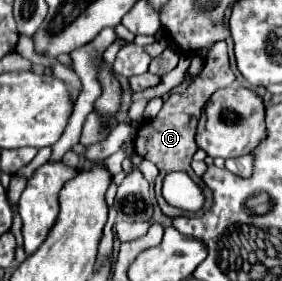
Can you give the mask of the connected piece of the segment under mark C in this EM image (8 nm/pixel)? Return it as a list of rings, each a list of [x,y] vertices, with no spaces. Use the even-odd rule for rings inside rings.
[[[216,42],[216,44],[212,44],[210,50],[208,50],[208,56],[206,56],[206,66],[204,66],[204,70],[194,78],[194,82],[192,82],[184,92],[172,94],[172,96],[164,102],[164,106],[162,106],[162,110],[158,112],[158,116],[144,120],[144,122],[138,126],[138,130],[136,130],[134,152],[136,152],[138,156],[142,156],[142,158],[154,162],[154,164],[158,166],[160,174],[158,174],[158,178],[156,178],[156,198],[158,198],[160,210],[162,210],[166,216],[170,216],[170,218],[176,218],[176,216],[182,215],[202,215],[204,212],[210,210],[213,205],[212,192],[205,186],[201,178],[195,174],[194,170],[190,168],[192,156],[194,156],[194,152],[198,150],[198,146],[196,146],[196,142],[194,142],[194,134],[196,134],[196,124],[198,124],[200,112],[202,112],[204,104],[208,102],[208,98],[210,98],[216,90],[230,86],[234,80],[236,80],[236,76],[234,76],[232,68],[230,68],[230,62],[228,62],[226,42]],[[172,170],[186,170],[194,182],[202,188],[206,198],[202,210],[196,213],[186,212],[172,208],[172,206],[168,206],[168,204],[164,202],[164,198],[160,196],[160,186],[162,186],[164,176],[166,176],[168,172],[172,172]]]

